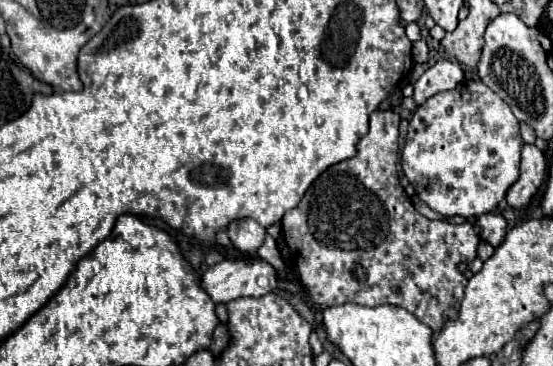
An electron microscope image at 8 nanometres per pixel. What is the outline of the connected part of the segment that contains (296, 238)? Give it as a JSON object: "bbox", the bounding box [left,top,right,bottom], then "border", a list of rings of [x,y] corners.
{"bbox":[282,109,480,335],"border":[[[376,109],[370,115],[370,131],[368,131],[368,135],[362,137],[358,141],[358,145],[356,145],[358,147],[358,155],[352,157],[352,159],[346,159],[342,163],[336,163],[336,165],[328,167],[308,187],[306,195],[302,197],[302,201],[284,215],[284,219],[282,219],[282,235],[284,235],[284,241],[288,243],[288,249],[292,253],[294,263],[296,263],[296,269],[298,269],[302,285],[306,287],[306,291],[312,295],[314,303],[320,309],[326,309],[326,307],[332,307],[332,305],[344,305],[344,303],[358,303],[358,305],[368,305],[368,307],[378,307],[378,305],[386,305],[386,303],[388,305],[398,305],[398,307],[404,307],[406,311],[410,311],[422,323],[426,323],[438,335],[442,331],[442,327],[444,327],[444,315],[446,315],[446,321],[458,317],[458,309],[460,309],[458,303],[462,301],[464,287],[468,283],[466,277],[458,271],[458,265],[476,259],[476,249],[478,249],[480,237],[476,235],[476,231],[474,231],[474,227],[470,223],[452,225],[448,221],[430,221],[430,219],[426,219],[424,215],[420,215],[414,209],[414,205],[410,203],[406,191],[402,189],[402,185],[398,181],[398,125],[400,125],[400,115],[398,113],[394,113],[390,109],[386,109],[386,111]]]}

